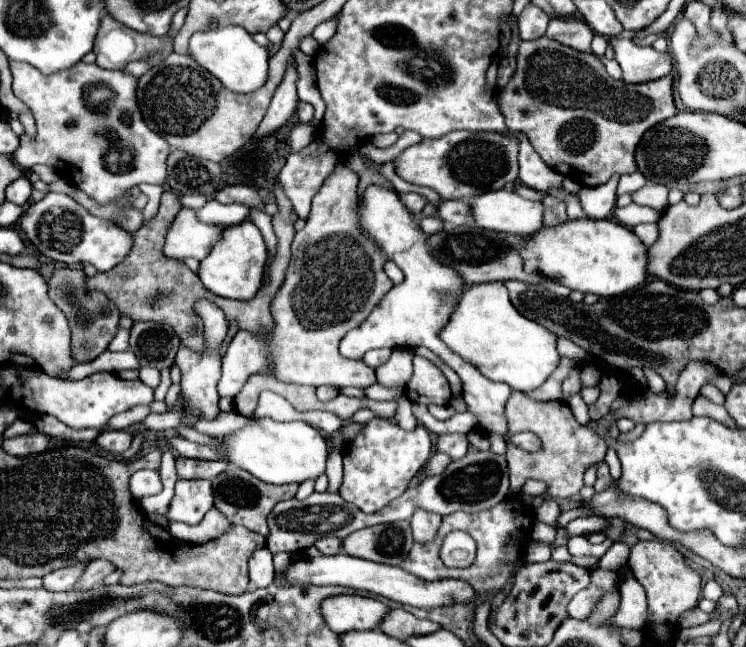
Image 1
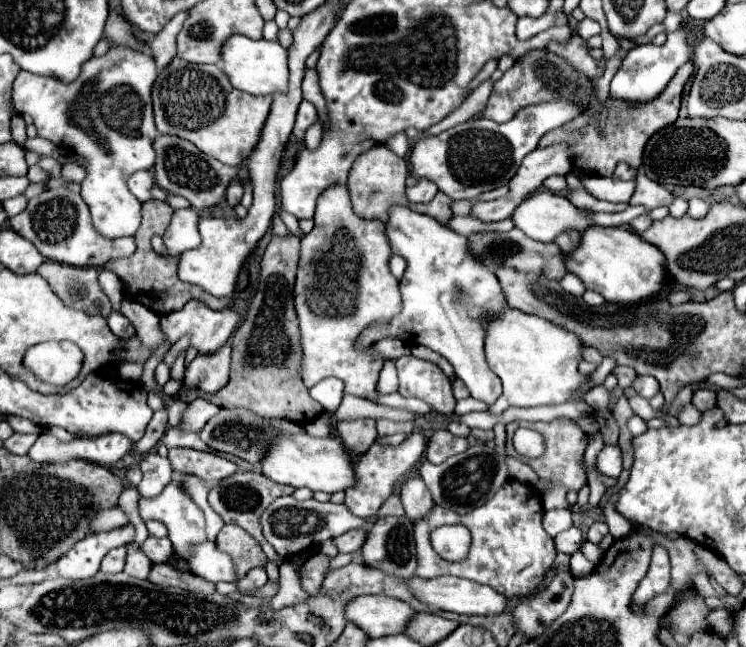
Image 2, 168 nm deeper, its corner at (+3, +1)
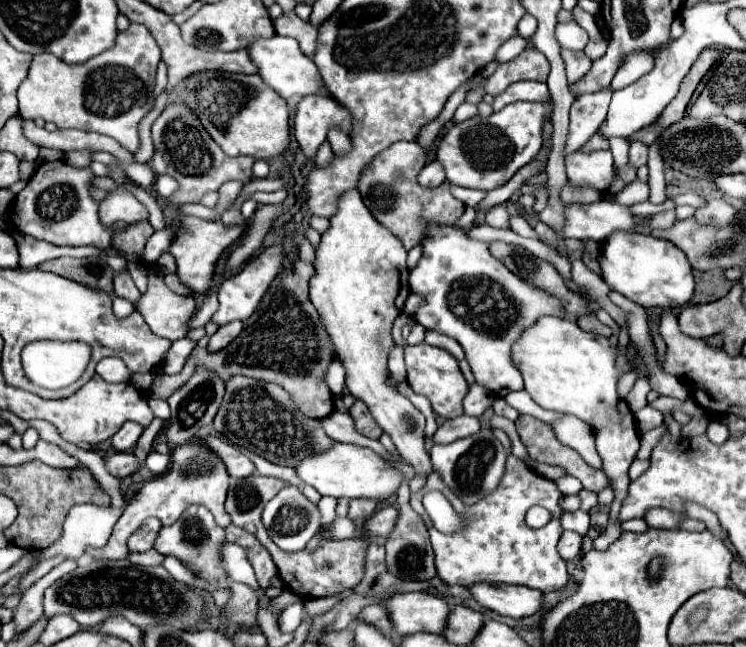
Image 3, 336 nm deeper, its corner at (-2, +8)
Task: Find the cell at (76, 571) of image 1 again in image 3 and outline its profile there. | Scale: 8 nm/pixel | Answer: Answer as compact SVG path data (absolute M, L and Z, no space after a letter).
M192 438L186 444L178 446L172 452L172 462L168 472L164 472L162 476L156 476L154 480L146 482L142 486L142 490L134 496L132 502L128 502L128 506L124 508L124 514L120 516L120 520L116 522L112 536L108 540L108 544L100 550L90 548L86 550L90 556L94 556L96 560L104 558L104 560L118 560L118 558L126 558L128 556L128 548L126 548L126 540L142 526L142 522L146 518L158 518L164 526L174 524L182 512L186 510L186 506L190 504L202 504L206 506L212 514L214 520L226 528L230 524L230 516L224 510L224 500L226 500L226 492L228 492L228 484L230 484L230 476L226 472L226 466L222 464L222 460L218 460L218 456L214 456L214 452L210 452L210 448L206 446L206 442L202 442L200 438Z

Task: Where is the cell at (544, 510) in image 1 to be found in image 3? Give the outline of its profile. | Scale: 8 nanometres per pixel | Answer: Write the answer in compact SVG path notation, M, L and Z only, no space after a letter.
M582 510L564 512L562 526L564 526L564 530L572 530L572 532L578 532L580 536L586 536L590 530L590 516L588 516L588 512L582 512Z

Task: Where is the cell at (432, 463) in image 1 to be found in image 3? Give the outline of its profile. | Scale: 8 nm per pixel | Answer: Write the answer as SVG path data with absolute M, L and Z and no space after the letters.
M456 416L452 420L446 420L434 434L434 442L440 442L440 444L448 444L452 440L458 440L458 438L464 438L464 436L470 436L470 434L476 434L478 430L482 428L482 422L474 416Z

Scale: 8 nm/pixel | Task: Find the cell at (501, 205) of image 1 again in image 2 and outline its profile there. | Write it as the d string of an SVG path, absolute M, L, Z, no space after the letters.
M547 189L543 191L535 191L531 193L527 199L523 199L517 209L511 215L511 221L517 229L521 229L527 237L535 239L535 241L545 241L551 243L559 233L563 233L565 229L577 229L579 233L585 231L587 227L591 227L593 223L583 215L583 209L573 207L573 203L569 199L565 199L563 195L551 193Z

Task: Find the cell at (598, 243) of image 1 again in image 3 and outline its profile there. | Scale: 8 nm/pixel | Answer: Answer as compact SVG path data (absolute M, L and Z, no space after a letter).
M614 232L600 254L600 268L610 290L620 292L644 308L684 308L694 294L694 274L684 252L674 244L654 236Z

